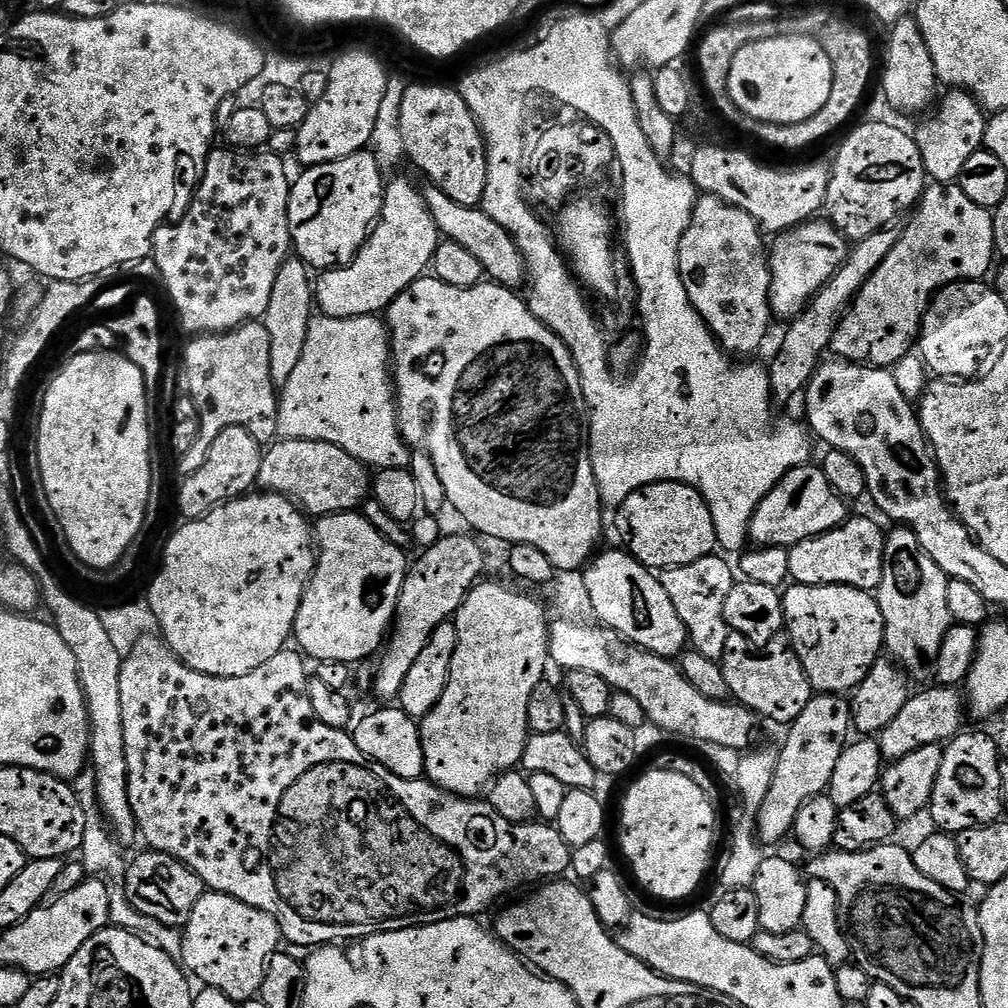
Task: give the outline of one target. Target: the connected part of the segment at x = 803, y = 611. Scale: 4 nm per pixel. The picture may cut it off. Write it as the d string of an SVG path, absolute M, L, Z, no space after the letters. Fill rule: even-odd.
M793 583L782 592L784 598L784 627L808 675L813 689L820 694L848 694L857 689L868 671L881 659L884 648L884 619L875 595L845 584L806 586Z

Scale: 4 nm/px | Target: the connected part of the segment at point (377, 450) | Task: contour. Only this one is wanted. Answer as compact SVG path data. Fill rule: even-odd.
M313 315L302 358L294 374L290 374L290 382L282 386L278 396L276 431L279 439L330 442L372 470L408 468L412 463L413 449L400 433L391 362L392 345L388 325L379 315L358 318Z

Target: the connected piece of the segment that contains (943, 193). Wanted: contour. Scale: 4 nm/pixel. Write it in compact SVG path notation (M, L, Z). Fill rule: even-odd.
M932 182L925 187L922 203L915 209L912 221L900 233L900 241L886 254L886 262L870 274L870 278L856 295L851 308L844 313L838 330L832 339L832 348L844 362L863 364L874 368L891 369L904 356L913 351L920 334L924 315L937 292L948 284L962 280L979 281L988 272L996 256L994 242L993 213L982 206L974 206L966 194L962 194L959 183L942 184Z

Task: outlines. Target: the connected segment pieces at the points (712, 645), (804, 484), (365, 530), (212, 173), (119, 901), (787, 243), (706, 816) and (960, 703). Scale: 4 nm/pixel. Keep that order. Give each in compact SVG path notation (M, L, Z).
M713 554L698 558L698 562L666 568L659 573L666 595L670 602L674 602L674 610L678 610L678 618L682 618L686 626L689 645L695 652L711 660L722 658L722 650L726 650L726 638L730 631L726 622L726 598L734 583L734 568L723 559L727 560L723 555Z
M812 467L790 470L778 486L762 498L758 510L754 510L754 518L748 523L748 538L755 547L790 549L806 538L821 536L823 532L841 527L849 519L849 505L836 493L834 486L826 482L823 467Z
M359 511L319 517L314 524L314 540L318 545L318 559L312 579L304 591L302 606L298 606L294 640L300 643L299 651L309 661L322 664L342 662L356 666L359 660L372 655L375 657L381 651L396 615L398 598L410 564L404 561L405 553L386 542L386 538L382 538L382 534L378 534L378 530L374 530L374 526L370 526L368 519Z
M231 146L220 147L213 147L208 159L203 161L204 177L201 178L200 185L196 188L196 197L193 198L188 213L177 224L165 223L152 236L152 256L160 271L160 280L168 287L168 292L172 295L172 304L176 307L181 322L192 331L192 334L233 332L235 328L241 328L244 324L259 321L266 314L266 306L270 306L270 296L274 294L274 280L278 278L278 270L293 251L290 218L288 217L290 176L288 180L288 172L284 169L285 161L267 150L241 151Z
M92 770L81 772L74 781L74 787L76 789L78 802L86 814L86 834L82 838L82 846L78 853L78 860L79 863L83 864L84 871L89 877L99 878L108 885L108 893L110 894L109 921L111 921L115 927L124 928L128 932L133 932L134 935L140 936L142 942L147 942L149 946L155 946L158 950L170 954L172 960L177 962L183 961L183 931L158 922L158 918L150 918L146 914L142 914L142 910L138 910L128 901L126 873L128 871L129 861L127 859L124 860L123 852L120 850L119 846L116 845L117 837L114 835L113 829L105 819L103 812L100 811L99 799L96 797L94 772Z
M805 222L798 228L790 228L779 233L770 244L770 263L772 266L772 285L769 304L777 321L791 322L807 308L812 297L828 283L833 275L848 260L849 241L845 240L831 223L816 224Z
M649 770L645 776L638 777L629 786L628 793L624 796L624 805L620 808L620 848L624 851L624 856L628 859L628 864L632 867L637 882L646 891L653 892L660 900L684 900L699 890L700 883L703 882L704 875L708 872L708 863L712 860L712 843L716 840L716 811L718 811L717 805L712 804L710 798L706 798L706 794L702 794L702 790L698 790L698 786L694 786L694 782L690 782L690 778L682 778L682 774Z
M956 686L935 687L925 692L913 691L898 716L880 731L878 743L880 755L885 761L901 760L906 758L906 754L914 754L914 750L922 750L922 746L943 745L953 736L960 735L965 727L964 712L966 716L966 700L961 689Z

